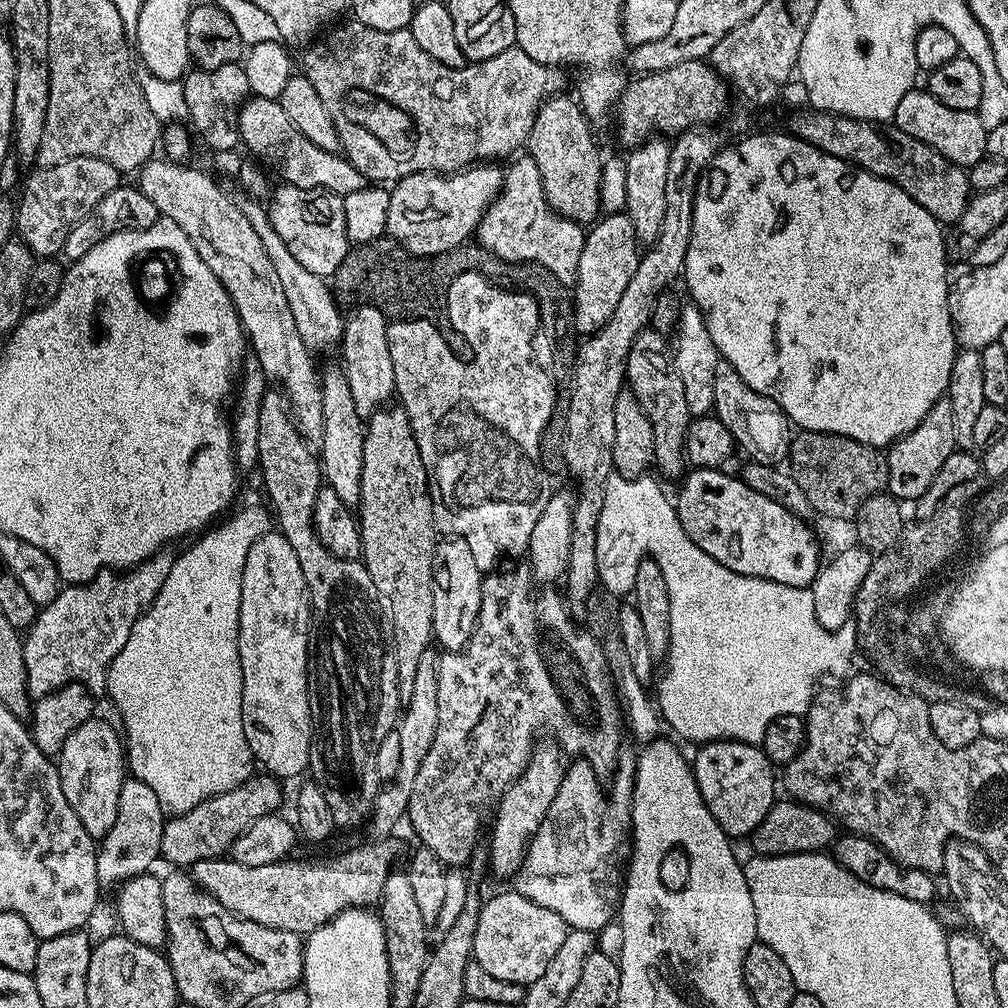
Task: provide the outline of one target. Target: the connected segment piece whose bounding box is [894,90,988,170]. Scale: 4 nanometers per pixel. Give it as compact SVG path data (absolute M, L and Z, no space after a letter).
M913 90L898 102L898 110L894 117L894 123L910 138L918 138L918 142L926 142L942 158L954 162L965 170L974 167L980 160L987 157L986 138L988 137L988 128L983 125L979 111L967 112L966 110L950 110L938 98L934 98L926 90Z

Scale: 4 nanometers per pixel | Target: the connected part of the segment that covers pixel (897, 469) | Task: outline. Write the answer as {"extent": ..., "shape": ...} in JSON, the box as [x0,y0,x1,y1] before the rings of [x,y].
{"extent":[887,398,957,502],"shape":[[[945,398],[933,408],[916,431],[897,440],[887,449],[889,464],[887,491],[901,502],[921,500],[931,490],[940,476],[940,471],[948,465],[948,459],[957,448],[954,406],[950,406],[950,402]]]}

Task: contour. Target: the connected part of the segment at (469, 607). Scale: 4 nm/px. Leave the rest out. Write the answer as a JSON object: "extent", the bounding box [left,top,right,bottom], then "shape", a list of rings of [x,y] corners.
{"extent":[432,538,482,652],"shape":[[[459,538],[441,539],[436,545],[434,558],[434,622],[432,635],[435,643],[444,652],[459,652],[466,647],[472,632],[476,629],[480,607],[482,606],[482,582],[478,562],[474,562],[474,553],[470,546]]]}

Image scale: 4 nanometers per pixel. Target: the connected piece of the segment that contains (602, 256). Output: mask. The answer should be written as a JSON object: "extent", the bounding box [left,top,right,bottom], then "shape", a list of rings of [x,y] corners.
{"extent":[574,211,642,333],"shape":[[[619,211],[613,216],[601,215],[587,229],[574,285],[577,333],[598,332],[602,326],[606,326],[606,322],[610,322],[618,301],[622,299],[622,290],[626,290],[626,282],[630,282],[634,270],[638,270],[642,245],[636,238],[634,222],[627,211]]]}

